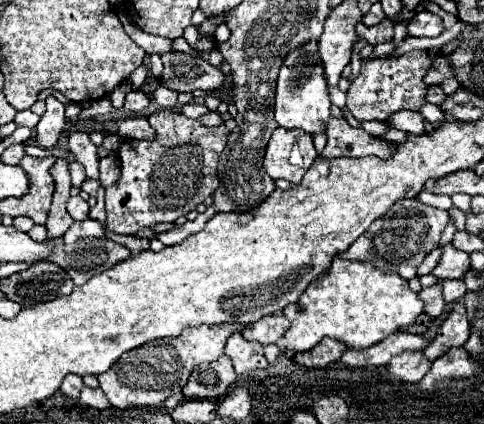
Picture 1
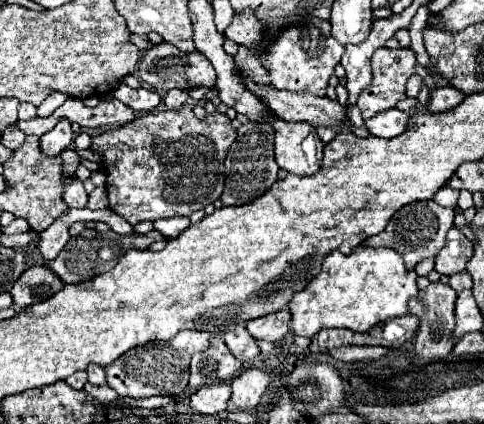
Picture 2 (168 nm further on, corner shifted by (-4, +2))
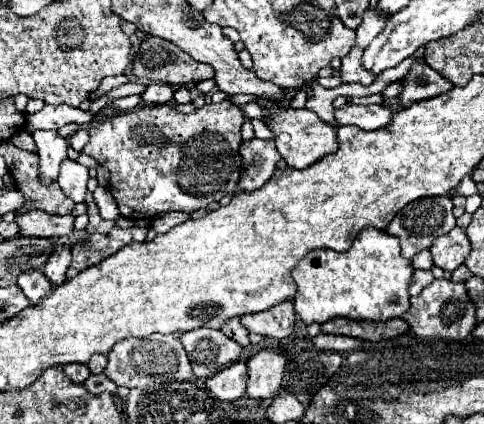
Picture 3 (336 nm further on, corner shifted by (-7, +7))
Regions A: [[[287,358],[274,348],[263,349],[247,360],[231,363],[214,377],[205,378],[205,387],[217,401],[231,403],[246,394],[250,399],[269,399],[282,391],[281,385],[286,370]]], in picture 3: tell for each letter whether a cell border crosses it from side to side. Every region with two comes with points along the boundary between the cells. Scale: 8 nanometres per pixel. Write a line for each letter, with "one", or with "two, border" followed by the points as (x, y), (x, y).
A: two, border (245, 360), (247, 369), (245, 393)

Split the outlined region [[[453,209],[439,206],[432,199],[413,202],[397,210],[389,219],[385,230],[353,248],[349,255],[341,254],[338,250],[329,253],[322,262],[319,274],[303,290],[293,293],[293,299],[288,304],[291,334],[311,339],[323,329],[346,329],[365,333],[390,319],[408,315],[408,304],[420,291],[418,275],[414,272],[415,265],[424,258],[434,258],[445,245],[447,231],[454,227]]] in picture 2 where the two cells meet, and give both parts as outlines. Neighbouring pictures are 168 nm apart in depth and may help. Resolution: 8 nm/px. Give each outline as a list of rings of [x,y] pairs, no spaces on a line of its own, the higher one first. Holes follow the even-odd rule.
[[[434,200],[413,202],[397,210],[389,219],[385,230],[369,237],[365,244],[373,248],[392,248],[399,253],[408,270],[414,270],[415,265],[424,258],[434,258],[437,252],[445,245],[446,234],[454,227],[454,208],[439,206]]]
[[[361,243],[349,255],[335,250],[323,260],[319,274],[303,290],[293,293],[293,299],[288,304],[291,334],[311,339],[323,329],[346,329],[365,333],[390,319],[408,315],[408,304],[420,291],[417,280],[417,273],[408,270],[402,256],[392,248],[373,248]]]

